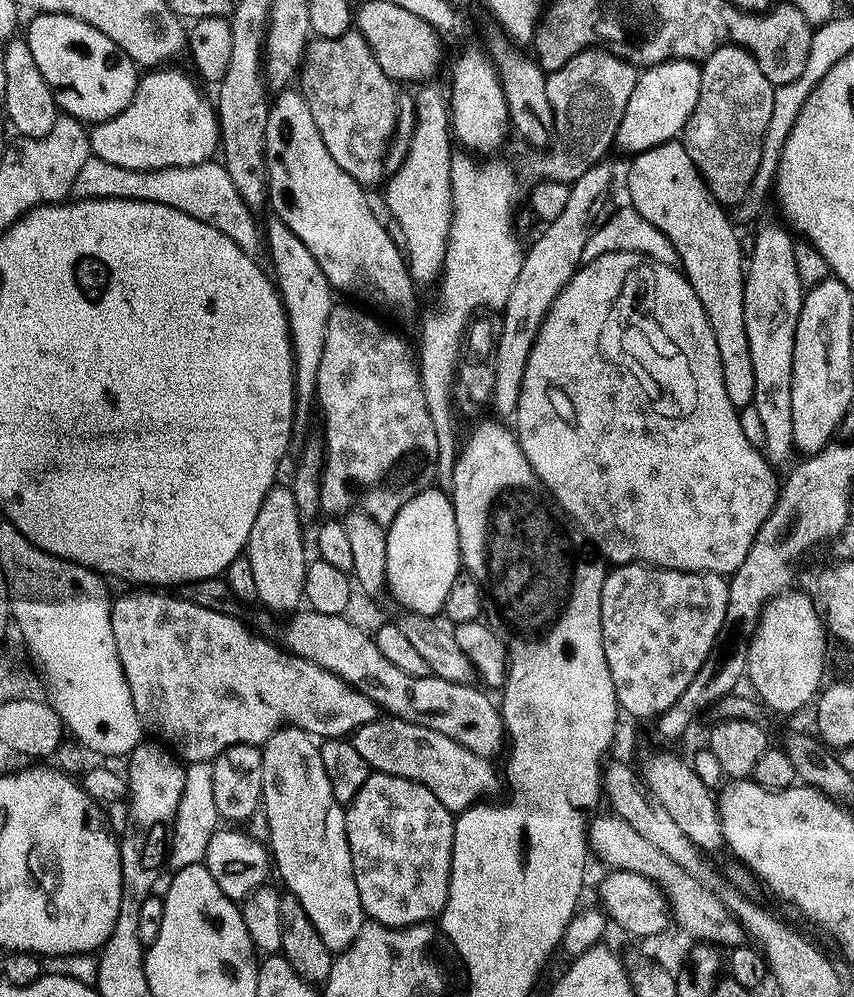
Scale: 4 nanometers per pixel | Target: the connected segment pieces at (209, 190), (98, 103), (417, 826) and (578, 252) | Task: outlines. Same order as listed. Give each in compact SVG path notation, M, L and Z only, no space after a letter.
M92 156L79 172L72 196L76 200L123 199L162 203L214 226L220 233L238 242L243 252L256 254L260 246L262 248L262 228L259 223L256 225L248 209L251 208L249 201L241 196L223 163L216 160L204 161L193 167L130 171Z
M42 12L31 18L33 20L29 22L26 33L30 54L34 54L34 62L38 62L38 70L42 70L42 78L46 78L56 107L63 115L73 116L81 122L99 122L126 110L132 101L133 89L130 86L138 80L138 67L121 48L116 47L113 40L106 38L102 30L61 12Z
M372 772L347 805L344 821L358 898L369 921L385 924L387 928L409 928L412 924L435 921L442 915L448 901L456 822L453 813L426 786L385 772Z
M608 162L598 163L586 170L582 178L570 185L569 200L562 214L552 218L547 225L549 228L533 242L532 248L530 244L525 251L524 265L502 310L504 325L500 328L500 341L495 341L494 344L494 376L497 381L518 382L526 374L526 362L530 358L530 350L538 338L544 319L547 318L558 294L572 281L576 269L581 267L582 250L594 231L594 225L601 219L600 211L611 192L612 168Z

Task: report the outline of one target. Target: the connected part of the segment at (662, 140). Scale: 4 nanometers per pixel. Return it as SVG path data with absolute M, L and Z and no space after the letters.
M667 60L643 69L637 75L630 102L626 102L626 114L622 114L615 147L635 154L675 141L683 133L690 114L694 114L694 106L698 106L700 69L695 60Z

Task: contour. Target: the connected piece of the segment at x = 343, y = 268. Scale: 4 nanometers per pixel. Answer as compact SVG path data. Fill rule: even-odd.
M284 90L277 96L280 97L271 101L268 110L264 143L264 160L268 163L266 200L272 203L271 211L310 250L333 289L341 288L357 296L352 297L357 301L365 300L360 301L365 305L377 304L380 308L393 308L404 320L410 319L412 315L415 317L417 285L412 279L412 273L408 271L408 261L401 245L392 241L383 222L372 213L364 197L365 189L357 180L350 178L350 174L346 174L345 168L338 166L334 158L330 158L330 150L326 150L326 142L322 142L320 127L314 122L314 114L310 114L310 106L303 94L298 90Z

